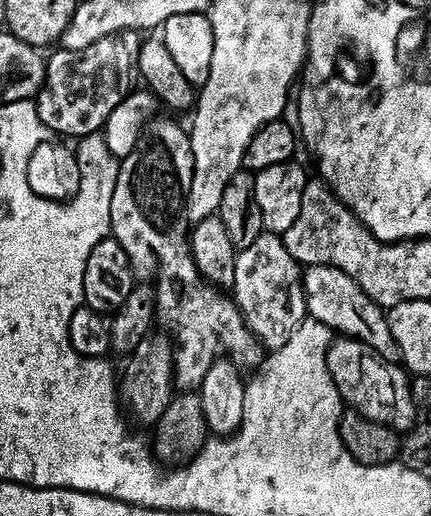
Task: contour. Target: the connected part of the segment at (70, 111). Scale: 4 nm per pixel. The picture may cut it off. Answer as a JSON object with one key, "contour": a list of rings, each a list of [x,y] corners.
{"contour":[[[138,31],[114,32],[105,38],[97,38],[97,42],[85,46],[85,50],[55,50],[59,52],[48,55],[45,82],[39,95],[34,97],[41,122],[45,122],[53,134],[94,137],[109,114],[113,114],[113,106],[132,91],[131,76],[133,80],[137,72],[140,43]]]}

